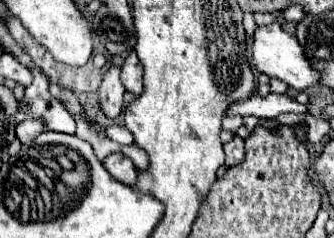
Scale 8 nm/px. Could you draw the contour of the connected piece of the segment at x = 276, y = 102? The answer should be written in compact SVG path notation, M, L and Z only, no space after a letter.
M257 93L241 103L235 103L229 107L227 115L255 115L263 119L275 119L281 113L295 113L295 115L307 115L307 105L297 103L295 99L287 95L275 95L269 93L267 97L259 97Z

